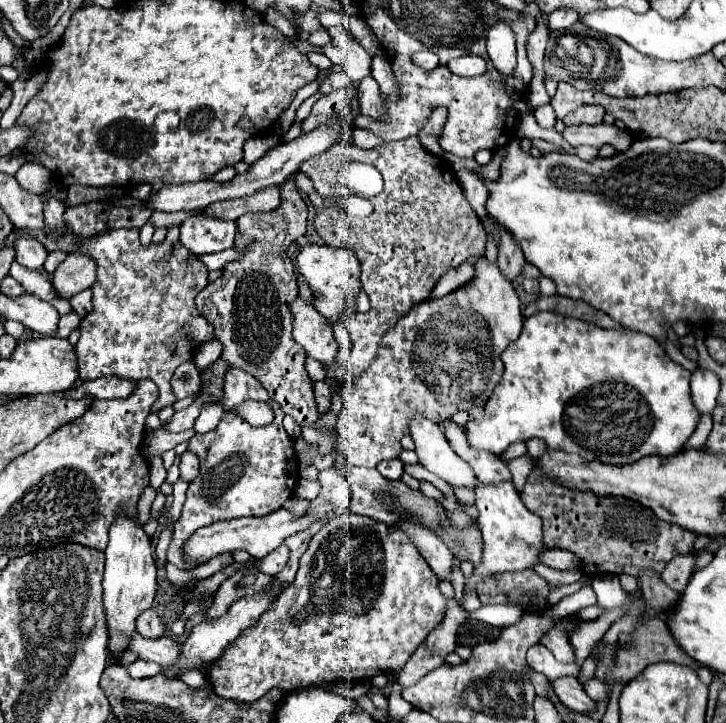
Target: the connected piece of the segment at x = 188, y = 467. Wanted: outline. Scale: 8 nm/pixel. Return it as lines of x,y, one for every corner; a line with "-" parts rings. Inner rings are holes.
186,450
180,456
180,478
190,484
196,476
198,476
198,458
194,458
194,454

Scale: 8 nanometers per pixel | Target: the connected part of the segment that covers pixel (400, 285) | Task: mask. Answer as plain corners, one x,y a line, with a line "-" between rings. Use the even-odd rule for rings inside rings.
416,136
386,142
374,150
364,150
340,140
324,154
302,162
300,170
310,176
318,194
346,196
350,190
338,184
338,170
342,162
348,160
372,164
382,174
384,190
370,198
374,212
366,218
350,218
344,216
342,208
320,208
314,218
314,228
328,246
346,248
360,260
360,282
370,296
372,308
366,314
352,314
346,320
346,330
354,342
348,362
356,370
362,370
372,362
382,334
414,304
426,300
442,274
484,252
486,232
476,212
462,196
446,158
432,156
422,148

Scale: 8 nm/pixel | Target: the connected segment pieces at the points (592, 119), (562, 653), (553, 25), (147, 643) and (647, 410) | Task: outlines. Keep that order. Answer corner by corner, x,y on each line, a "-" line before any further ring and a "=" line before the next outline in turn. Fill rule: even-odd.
586,104
576,108
576,112
570,112
568,116
564,116
564,124
572,126
572,124
600,124
604,116
604,108
602,106
594,106
594,104
=
560,620
540,640
540,644
544,644
558,662
574,662
574,648
568,642
568,634
572,632
574,624
576,624
576,620
572,620
572,622
=
566,8
556,10
548,16
548,28
558,30
558,32
570,28
574,22
578,22
578,14
574,10
566,10
=
134,634
130,638
130,648
126,648
128,652
134,652
138,658
146,658
146,660
154,660
160,666
172,664
178,660
180,654
180,644
176,644
172,638
158,638
158,640
150,640
144,638
140,634
=
538,312
538,314
524,320
524,328
522,328
520,338
514,344
510,344
502,352
500,358
504,362
504,376
502,376
500,384
494,388
494,392
492,392
492,396
486,404
484,418
482,420
468,420
464,424
466,430
468,430
470,446
478,448
478,450
488,450
496,456
502,456
508,450
510,444
528,442
530,438
542,438
546,442
548,450
578,454
588,462
598,460
598,462
606,462
606,464
614,464
614,466
624,466
624,464
632,464
632,462
636,462
644,456
654,456
654,454
656,456
674,456
674,454
678,454
682,450
682,446
686,444
686,440
692,436
692,432
696,430
698,420
700,420
700,414
696,412
696,408
690,402
690,372
684,370
680,364
672,362
666,356
664,348
654,338
650,338
646,334
640,334
640,332
604,330
604,328
598,328
594,324
570,318
570,316
560,316
560,314
554,314
554,312

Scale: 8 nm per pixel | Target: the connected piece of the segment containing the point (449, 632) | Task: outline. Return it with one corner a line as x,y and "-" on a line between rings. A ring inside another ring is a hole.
448,598
448,610
442,618
442,624
438,624
426,640
416,648
416,652
410,656
410,660
404,664
402,672
398,674
398,682
408,688
416,684
426,672
438,668
450,652
454,652
454,636
458,626
468,618
468,612
454,600

